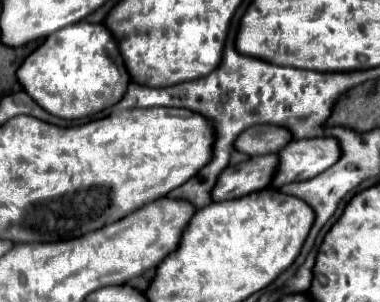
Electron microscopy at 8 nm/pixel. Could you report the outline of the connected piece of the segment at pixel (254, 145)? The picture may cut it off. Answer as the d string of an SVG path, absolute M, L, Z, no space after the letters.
M263 124L247 128L235 142L235 148L239 152L245 152L249 156L261 156L261 154L275 154L283 146L291 142L291 132L283 130L283 126Z

